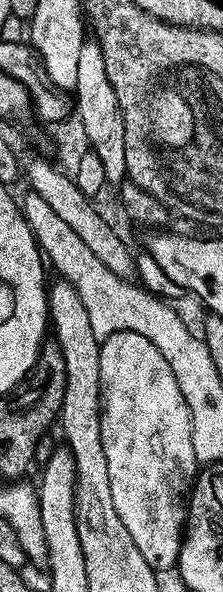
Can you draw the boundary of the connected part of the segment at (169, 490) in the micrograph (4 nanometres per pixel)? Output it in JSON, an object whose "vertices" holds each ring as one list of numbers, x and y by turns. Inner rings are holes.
{"vertices":[[115,332,101,342,99,356,101,377,101,439,103,456,107,456,107,476,111,480,111,500,115,500,115,512,123,520,123,528,131,532,135,548,143,552,143,560,158,572,173,570,181,555,181,544,187,499,199,473,195,456,195,444,191,440,191,412,183,392,179,392,179,380,171,372,171,364,163,360,163,352,151,344,139,332]]}

